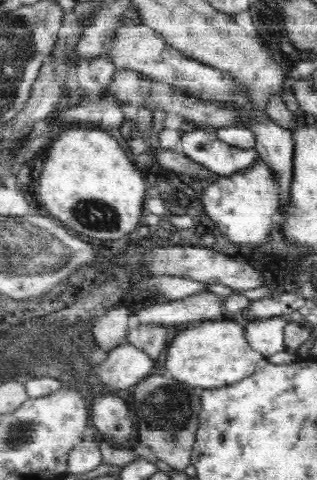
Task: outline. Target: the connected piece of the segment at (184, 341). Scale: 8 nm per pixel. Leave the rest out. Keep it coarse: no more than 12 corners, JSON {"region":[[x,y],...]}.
{"region":[[233,318],[177,329],[167,374],[189,388],[234,385],[266,358]]}

